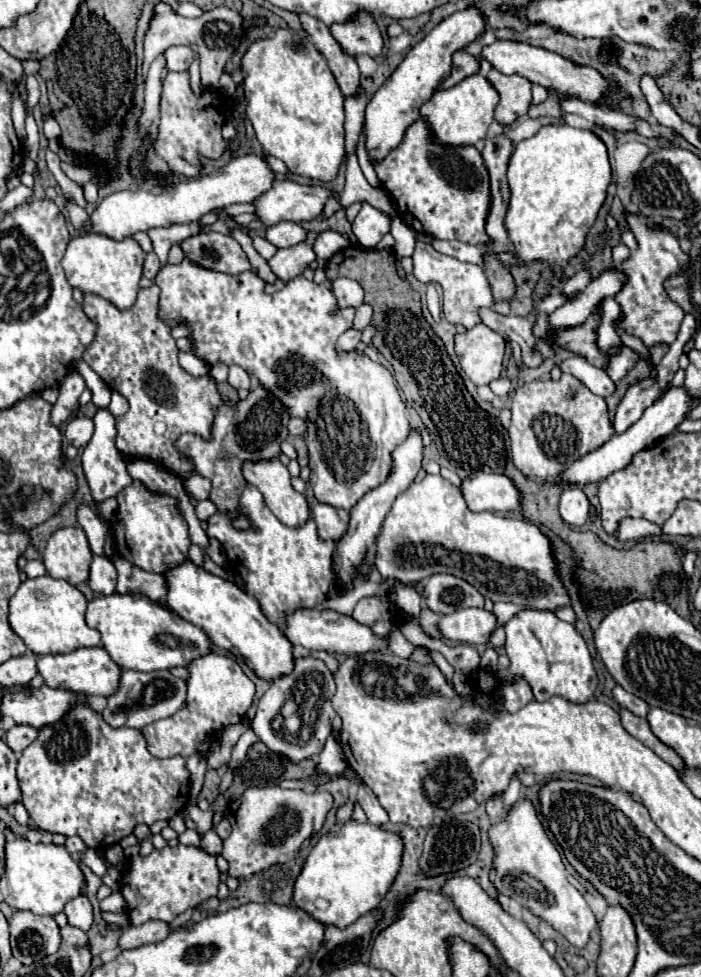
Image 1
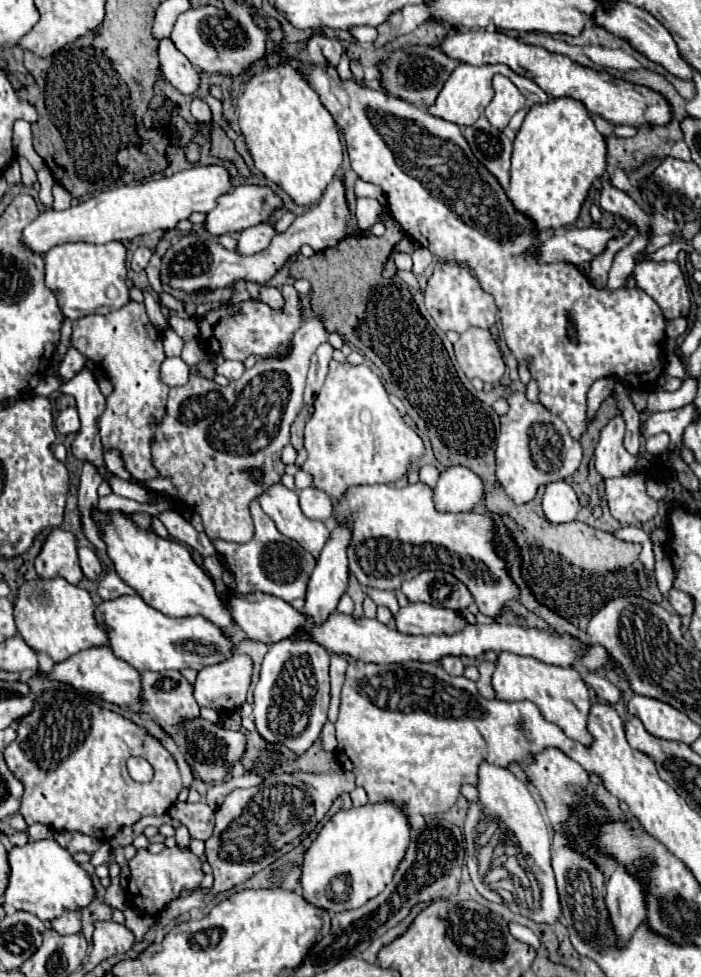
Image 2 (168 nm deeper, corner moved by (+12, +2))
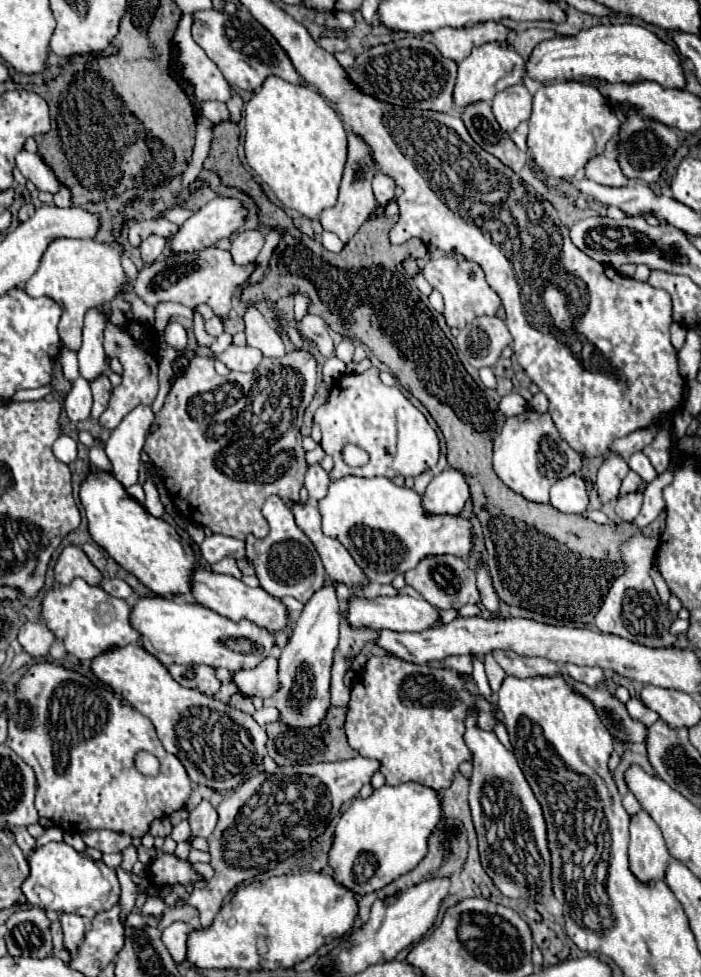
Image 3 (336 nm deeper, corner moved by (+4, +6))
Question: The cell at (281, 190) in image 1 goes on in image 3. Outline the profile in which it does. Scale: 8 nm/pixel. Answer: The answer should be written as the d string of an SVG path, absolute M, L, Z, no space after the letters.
M214 198L206 206L202 206L198 212L194 212L178 228L178 232L172 236L170 250L172 250L172 254L182 254L182 252L196 252L196 250L204 250L208 246L214 246L220 238L232 236L244 224L244 218L246 218L246 210L240 206L238 200L234 200L234 198Z

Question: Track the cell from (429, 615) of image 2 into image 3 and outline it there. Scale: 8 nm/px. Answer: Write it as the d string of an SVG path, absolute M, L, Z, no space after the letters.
M352 594L346 600L346 620L352 628L370 628L374 632L380 630L392 630L392 632L422 632L426 628L432 628L440 622L438 610L426 602L424 598L412 598L412 596L376 596L376 598L360 598Z

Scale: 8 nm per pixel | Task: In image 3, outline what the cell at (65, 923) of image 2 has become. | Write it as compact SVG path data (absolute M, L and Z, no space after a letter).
M60 914L60 924L64 932L64 946L68 950L76 950L84 940L84 920L76 914Z

